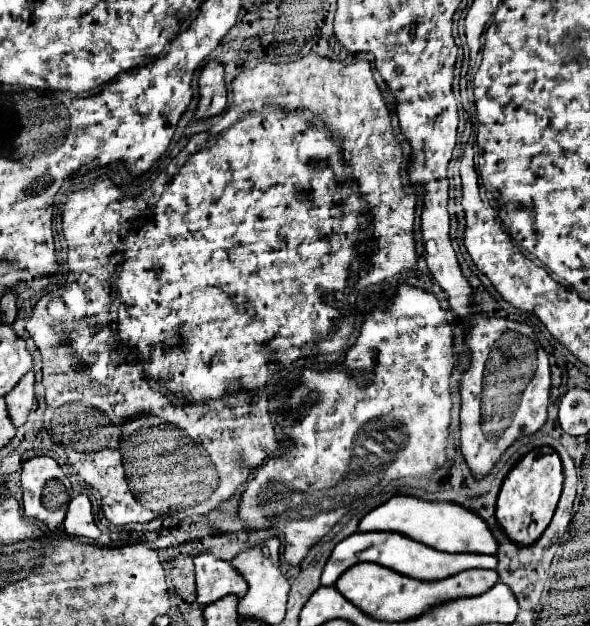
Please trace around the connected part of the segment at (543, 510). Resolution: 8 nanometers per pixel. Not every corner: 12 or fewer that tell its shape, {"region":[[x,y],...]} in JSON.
{"region":[[533,448],[505,476],[497,518],[517,544],[549,526],[561,458]]}

